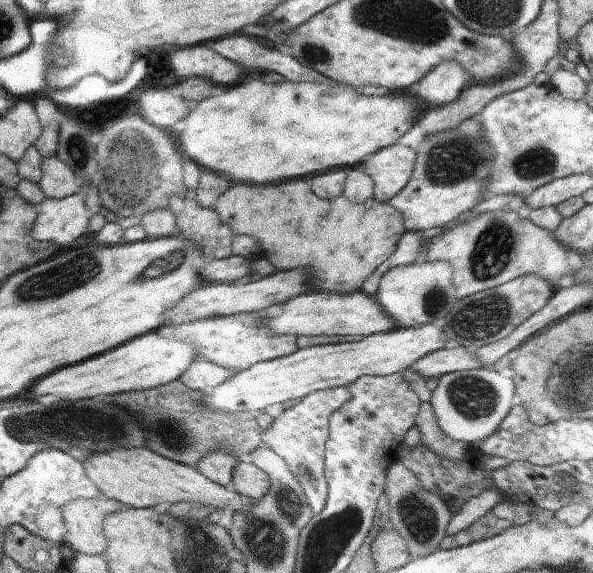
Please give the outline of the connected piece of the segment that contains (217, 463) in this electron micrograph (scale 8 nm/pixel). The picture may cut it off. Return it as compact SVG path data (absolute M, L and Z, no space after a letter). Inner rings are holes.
M212 452L211 454L206 454L204 458L201 458L197 462L196 467L207 479L215 481L215 483L233 491L232 475L238 462L239 460L237 458L234 458L228 453Z

